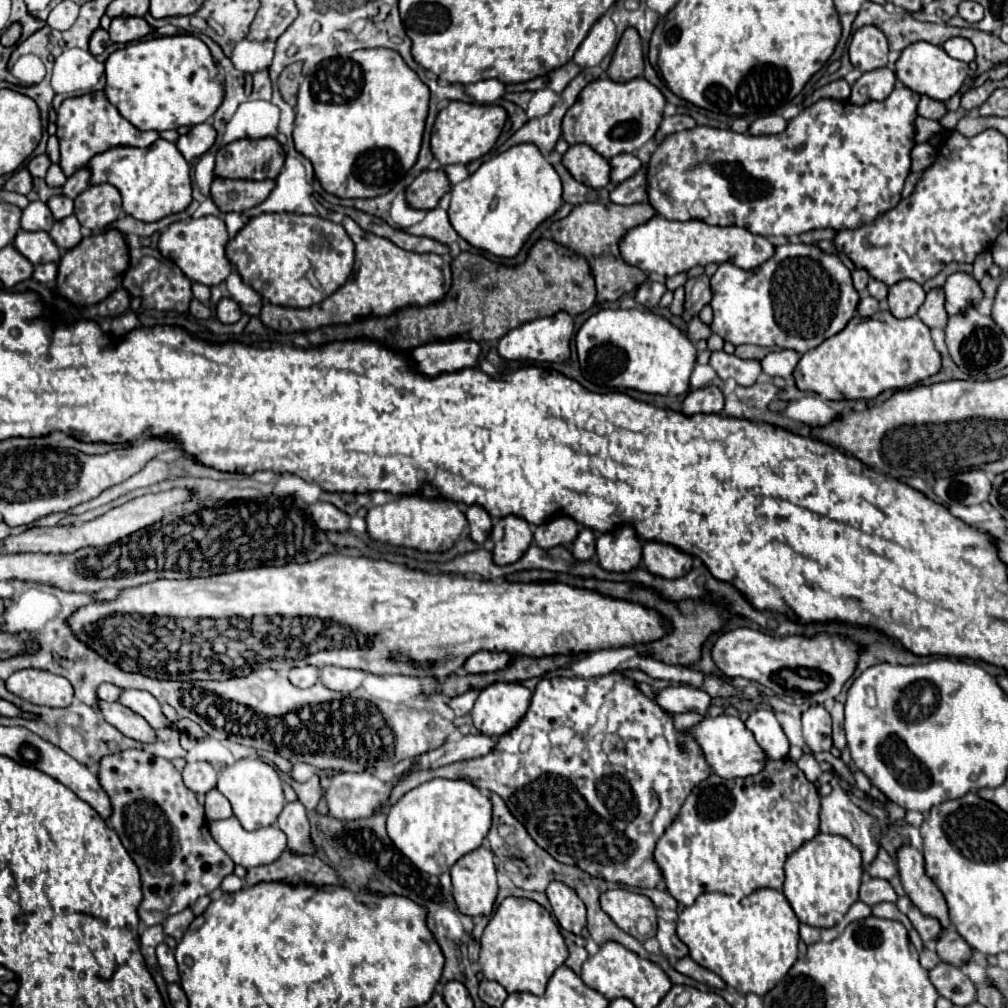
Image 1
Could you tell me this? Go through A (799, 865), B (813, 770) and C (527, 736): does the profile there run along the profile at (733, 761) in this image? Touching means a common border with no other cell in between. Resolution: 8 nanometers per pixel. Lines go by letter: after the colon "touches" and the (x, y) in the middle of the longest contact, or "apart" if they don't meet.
A: apart
B: apart
C: touches (702, 757)

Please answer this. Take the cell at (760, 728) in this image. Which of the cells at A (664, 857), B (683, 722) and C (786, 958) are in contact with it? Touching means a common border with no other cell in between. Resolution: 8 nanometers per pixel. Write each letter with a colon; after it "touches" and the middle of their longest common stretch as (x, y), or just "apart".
A: touches (778, 759)
B: apart
C: apart

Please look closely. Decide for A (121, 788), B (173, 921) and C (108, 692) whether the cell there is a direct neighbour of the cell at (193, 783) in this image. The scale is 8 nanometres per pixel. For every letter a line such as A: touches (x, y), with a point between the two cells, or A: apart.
A: touches (186, 785)
B: apart
C: apart

